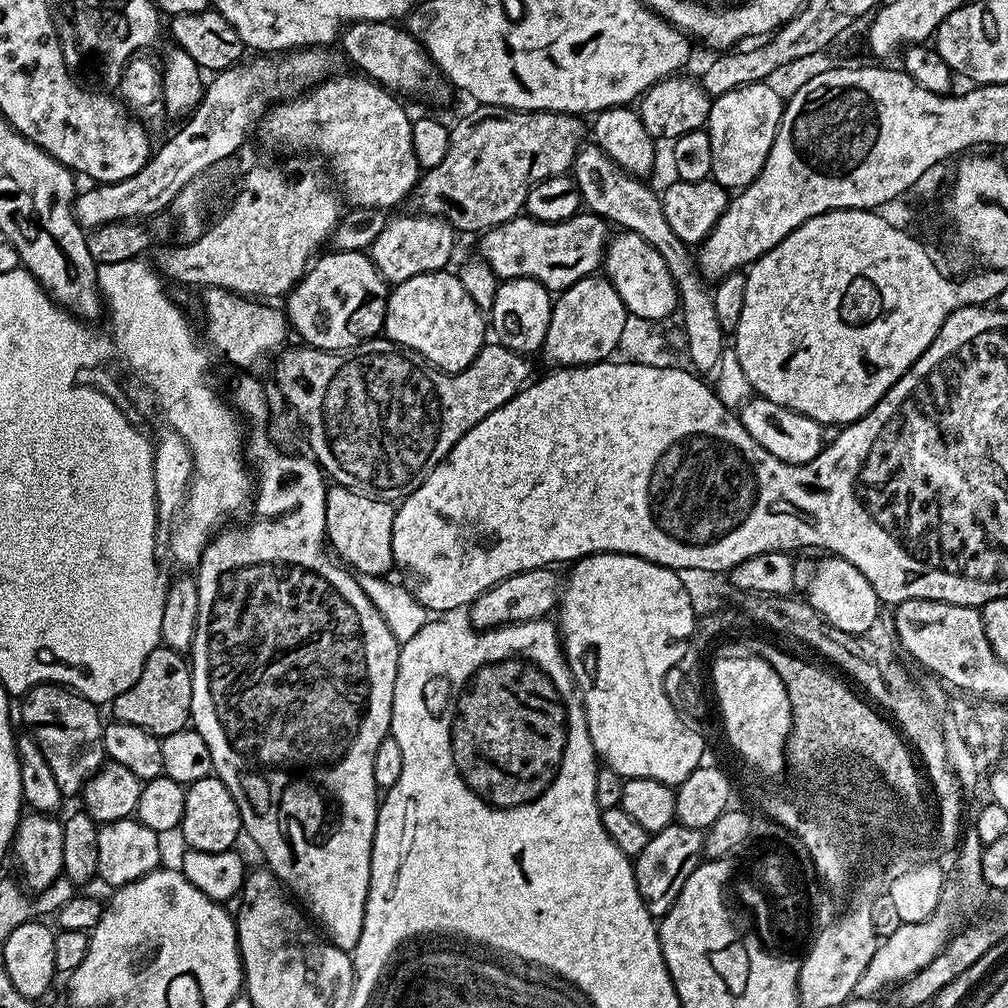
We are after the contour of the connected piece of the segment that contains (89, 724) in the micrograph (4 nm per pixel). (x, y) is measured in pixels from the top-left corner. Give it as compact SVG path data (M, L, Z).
M35 684L24 693L19 704L21 718L32 727L30 734L38 742L46 762L50 762L50 770L54 770L61 797L79 797L84 785L100 771L106 760L105 721L100 720L101 709L63 684Z

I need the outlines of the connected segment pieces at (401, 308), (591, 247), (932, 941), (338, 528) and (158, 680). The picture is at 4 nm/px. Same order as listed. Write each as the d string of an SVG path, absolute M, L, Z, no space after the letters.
M445 270L422 274L395 285L388 297L383 335L417 352L423 360L441 372L461 372L474 362L486 343L486 316L466 294L456 274Z
M589 210L562 222L542 222L521 214L479 237L479 259L488 264L501 281L531 278L553 294L559 294L574 282L593 275L601 267L604 249L610 239L610 224Z
M974 824L967 825L961 833L961 841L958 846L958 860L956 872L949 875L941 888L939 904L932 915L924 921L916 923L899 923L892 934L877 945L875 954L870 964L858 980L854 994L858 998L875 997L878 990L890 983L893 985L899 980L907 980L932 962L941 952L949 934L950 928L960 915L976 907L985 892L985 882L981 874L981 854L983 844L980 834Z
M332 486L327 489L327 543L330 545L331 551L353 573L360 576L387 577L388 571L393 571L394 546L392 545L392 535L394 534L395 517L396 508L389 501L379 499L375 495L351 492L350 489L339 486Z
M158 646L146 658L138 682L130 690L122 690L110 709L121 724L138 726L150 734L166 737L189 727L192 719L192 669L185 653Z

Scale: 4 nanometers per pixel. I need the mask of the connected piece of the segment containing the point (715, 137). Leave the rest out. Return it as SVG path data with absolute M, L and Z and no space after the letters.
M765 82L742 86L713 99L706 125L710 150L714 154L711 179L726 189L739 190L758 178L770 154L770 146L774 146L784 105L785 101Z

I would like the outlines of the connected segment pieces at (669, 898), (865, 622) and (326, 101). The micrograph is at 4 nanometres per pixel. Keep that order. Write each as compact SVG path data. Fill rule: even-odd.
M673 822L666 830L649 835L646 850L634 858L636 869L636 885L641 894L646 910L653 918L665 916L674 906L678 894L682 894L682 886L686 886L686 878L694 874L704 856L704 832L698 828L688 828L685 824Z
M828 554L825 557L820 569L814 572L814 578L807 581L806 601L833 627L841 628L850 635L863 637L870 633L868 631L875 626L882 611L880 600L874 594L874 586L870 586L870 582L866 582L862 573L850 566L850 562L846 562L841 556Z
M333 75L299 96L273 104L271 109L264 113L258 128L261 133L264 131L266 143L277 144L284 152L317 152L318 155L325 156L337 182L340 183L339 191L347 203L349 200L349 205L389 210L388 208L394 207L399 200L409 199L416 181L422 175L412 141L414 120L412 116L408 117L407 110L387 88L381 88L375 80L369 80L363 75L355 75Z

